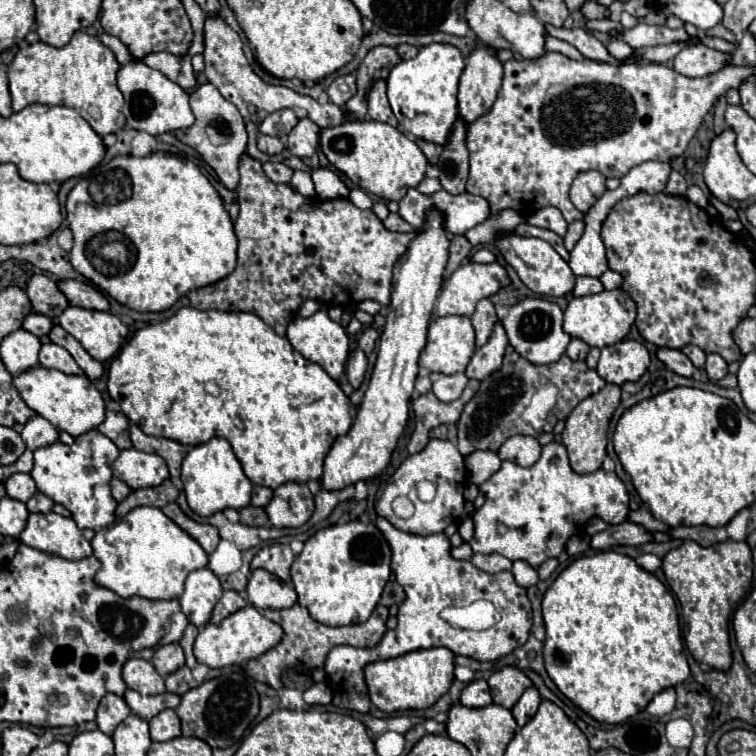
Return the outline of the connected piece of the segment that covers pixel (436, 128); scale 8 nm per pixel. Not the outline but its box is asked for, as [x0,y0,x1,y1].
[388,44,464,144]

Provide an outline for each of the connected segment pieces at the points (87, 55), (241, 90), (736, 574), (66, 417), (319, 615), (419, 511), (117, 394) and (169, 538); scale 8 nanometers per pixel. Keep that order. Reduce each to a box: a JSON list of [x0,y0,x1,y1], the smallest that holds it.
[[8,32,124,136],[204,16,344,128],[662,540,752,670],[14,366,104,436],[292,520,390,626],[375,438,466,536],[108,306,352,488],[92,506,208,600]]

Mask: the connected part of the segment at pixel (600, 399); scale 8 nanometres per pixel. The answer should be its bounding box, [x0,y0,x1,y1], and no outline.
[562,384,620,474]

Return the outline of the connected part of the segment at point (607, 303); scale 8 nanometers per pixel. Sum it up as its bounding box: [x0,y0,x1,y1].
[564,288,636,348]

